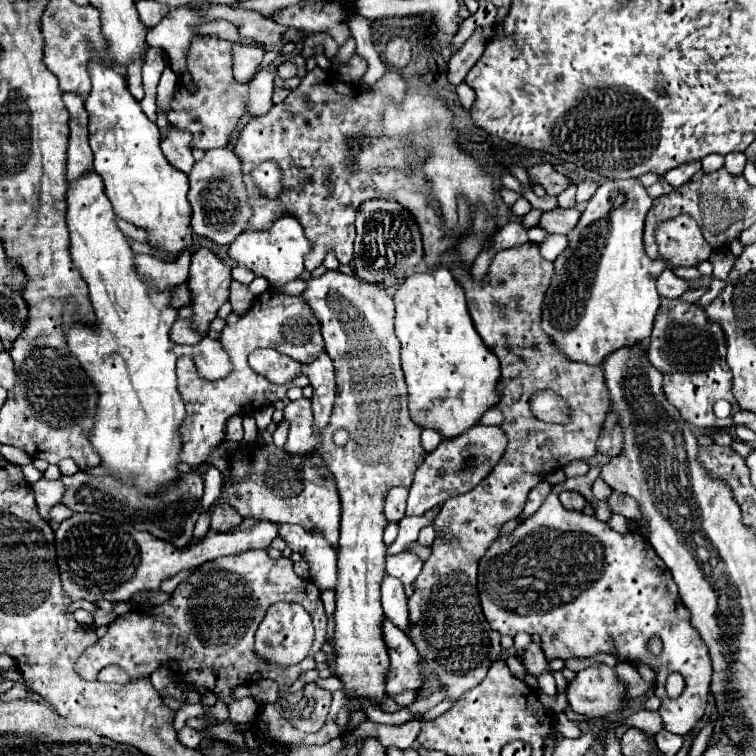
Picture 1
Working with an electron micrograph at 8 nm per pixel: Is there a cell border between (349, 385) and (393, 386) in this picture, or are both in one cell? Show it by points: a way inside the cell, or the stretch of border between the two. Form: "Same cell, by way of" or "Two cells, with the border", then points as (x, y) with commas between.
Same cell, by way of (371, 381)

